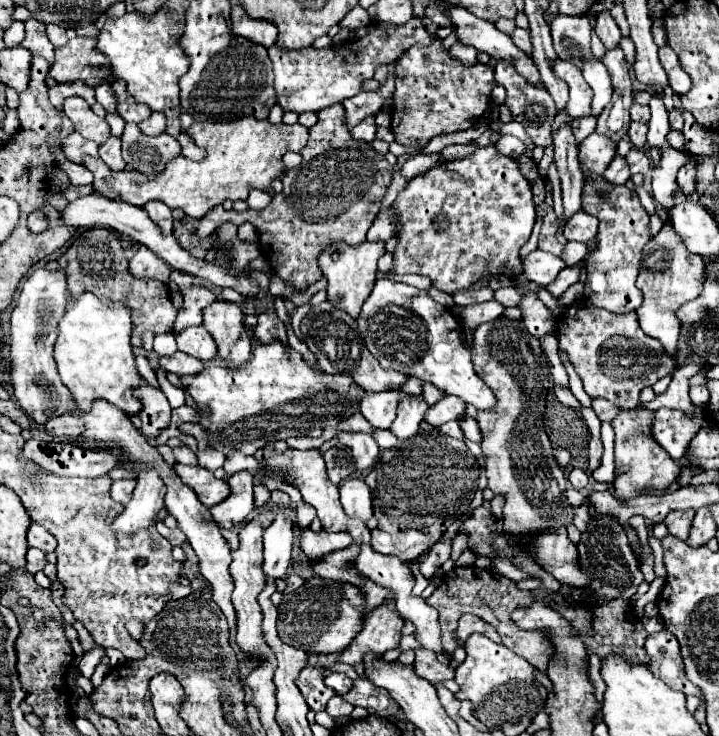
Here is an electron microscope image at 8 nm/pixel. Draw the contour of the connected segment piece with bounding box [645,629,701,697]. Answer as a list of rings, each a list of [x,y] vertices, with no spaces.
[[[661,629],[659,633],[651,633],[645,639],[645,651],[649,655],[649,671],[663,679],[671,689],[679,689],[685,695],[701,697],[701,689],[685,679],[683,661],[679,653],[679,643],[673,633]]]

